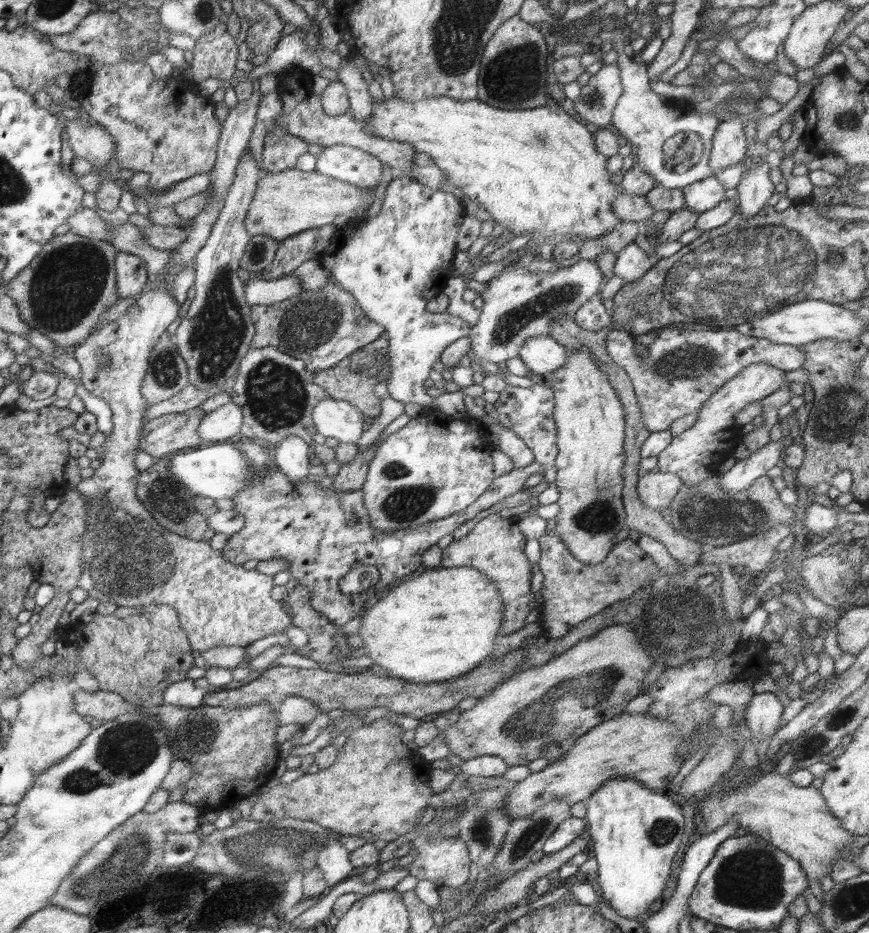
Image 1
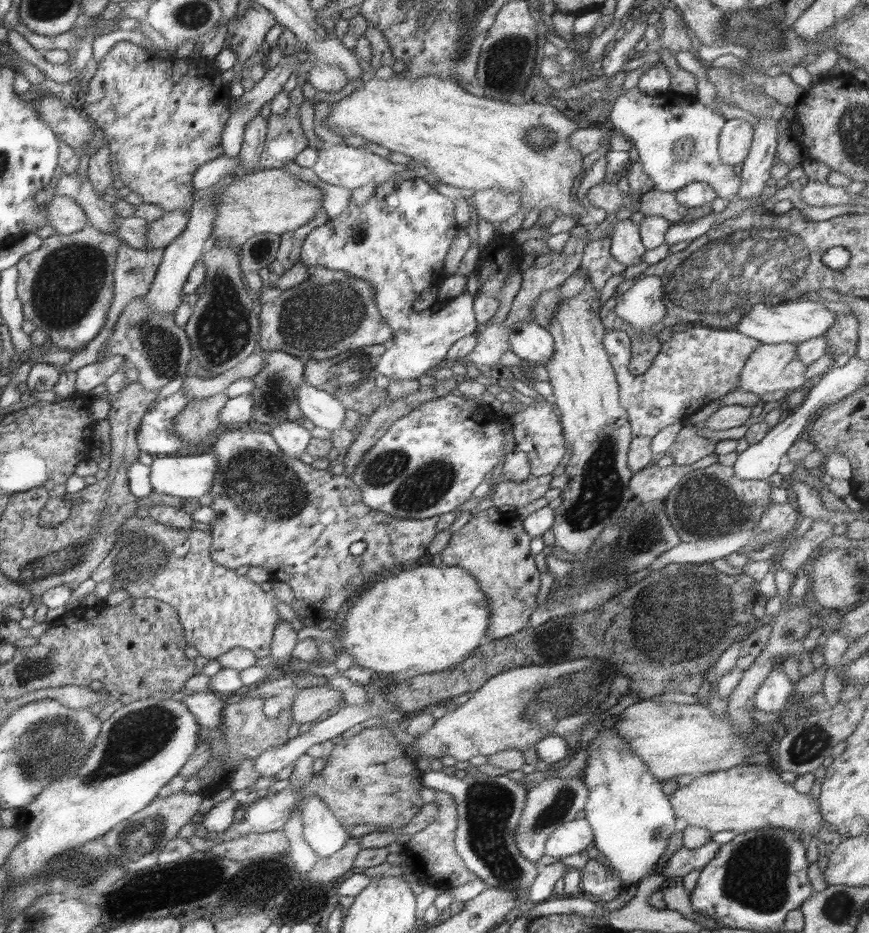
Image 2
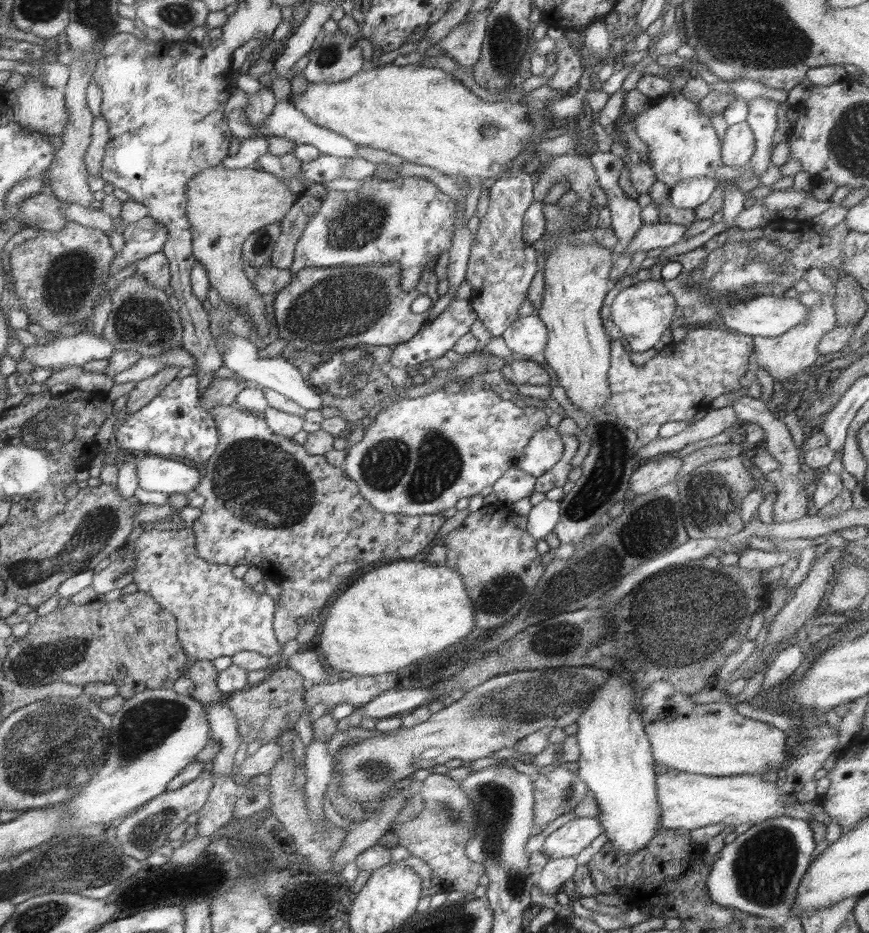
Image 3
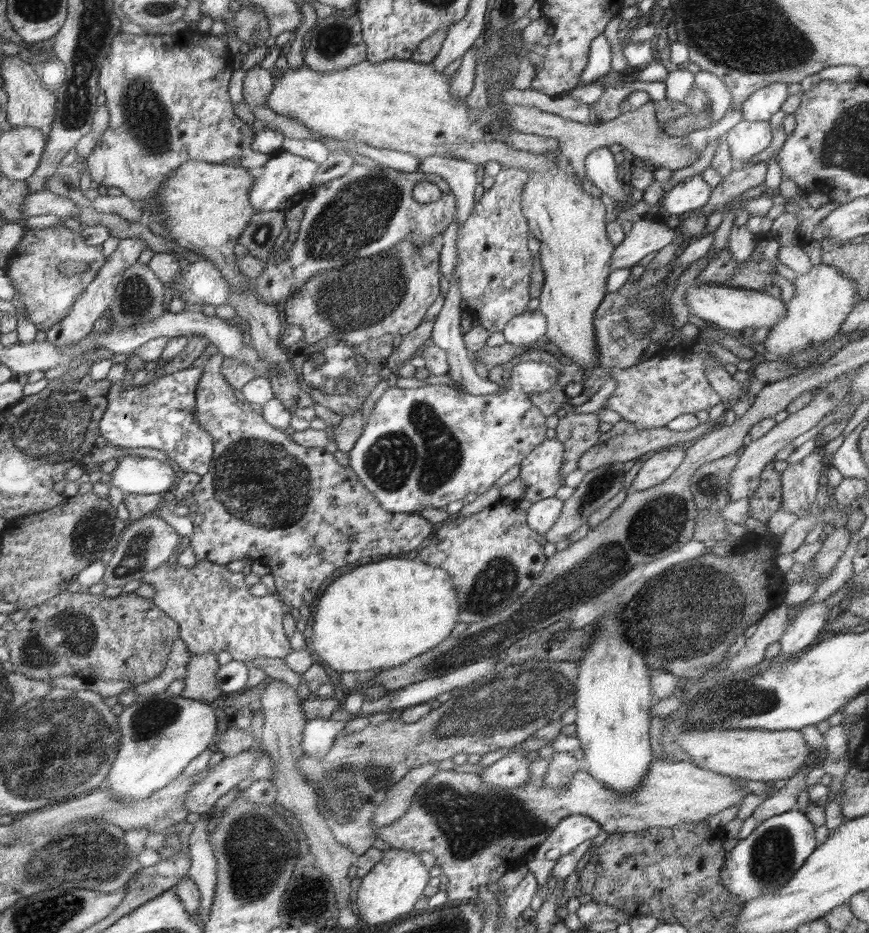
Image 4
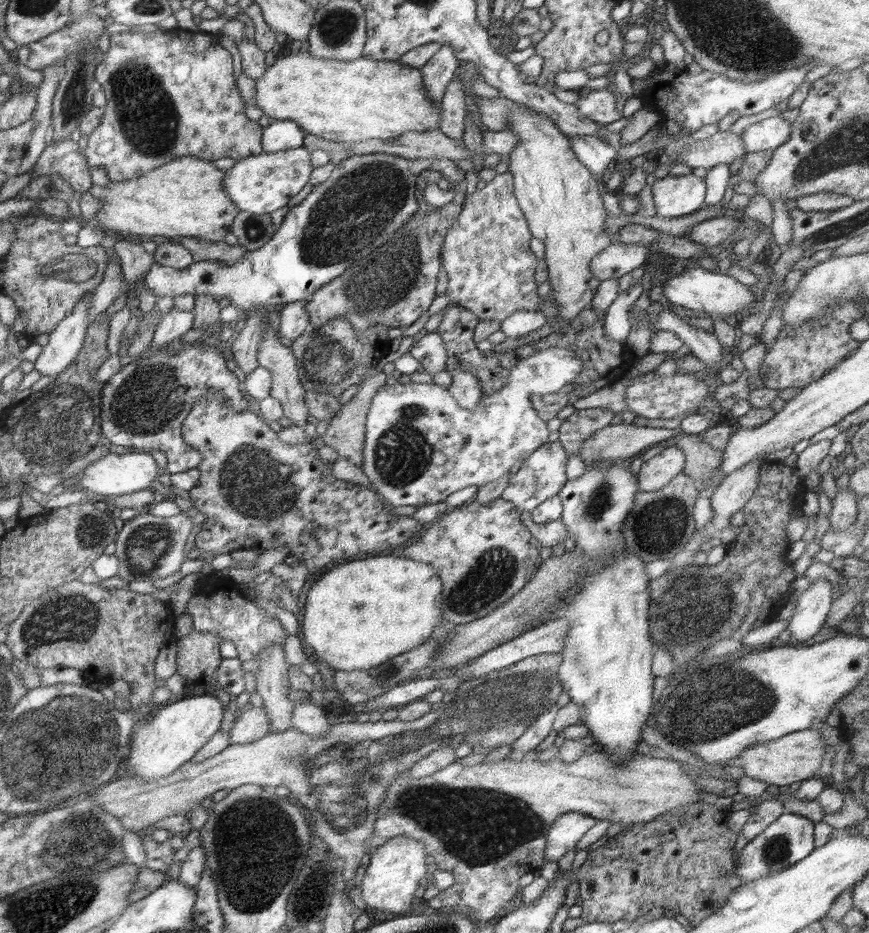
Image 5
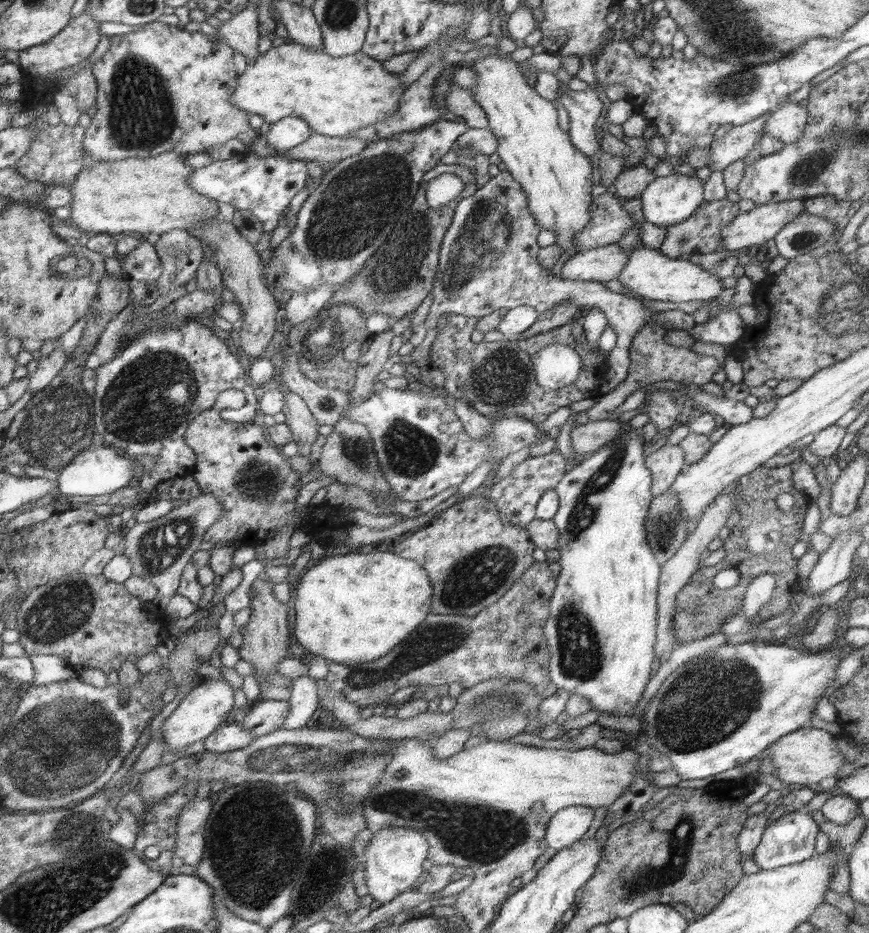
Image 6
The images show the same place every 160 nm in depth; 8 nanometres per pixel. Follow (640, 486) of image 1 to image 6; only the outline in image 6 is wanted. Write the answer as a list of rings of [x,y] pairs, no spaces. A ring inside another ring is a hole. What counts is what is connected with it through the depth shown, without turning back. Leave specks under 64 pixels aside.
[[[666,443],[645,458],[645,467],[652,474],[652,495],[668,493],[685,465],[685,452],[680,445]]]

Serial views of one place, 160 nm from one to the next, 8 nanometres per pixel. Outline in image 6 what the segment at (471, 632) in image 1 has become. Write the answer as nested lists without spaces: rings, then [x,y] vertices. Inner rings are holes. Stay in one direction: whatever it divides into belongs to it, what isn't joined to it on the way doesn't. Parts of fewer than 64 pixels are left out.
[[[378,548],[370,554],[327,554],[299,576],[293,591],[296,594],[292,608],[296,614],[294,638],[310,654],[348,666],[378,660],[414,633],[432,613],[432,588],[427,571],[418,562]]]

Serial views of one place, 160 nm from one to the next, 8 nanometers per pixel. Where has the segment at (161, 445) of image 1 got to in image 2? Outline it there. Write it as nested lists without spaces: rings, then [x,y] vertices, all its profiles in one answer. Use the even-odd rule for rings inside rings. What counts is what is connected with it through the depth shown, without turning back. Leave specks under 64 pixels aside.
[[[226,390],[202,400],[190,400],[176,416],[174,431],[181,435],[185,444],[211,439],[216,432],[220,431],[219,412],[229,400]]]

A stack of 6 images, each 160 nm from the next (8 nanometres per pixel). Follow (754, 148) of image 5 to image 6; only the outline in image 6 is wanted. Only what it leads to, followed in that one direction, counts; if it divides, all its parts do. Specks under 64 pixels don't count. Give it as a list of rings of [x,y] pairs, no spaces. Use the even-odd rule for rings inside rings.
[[[789,98],[773,110],[764,123],[764,135],[779,139],[784,144],[797,142],[807,121],[807,108]]]

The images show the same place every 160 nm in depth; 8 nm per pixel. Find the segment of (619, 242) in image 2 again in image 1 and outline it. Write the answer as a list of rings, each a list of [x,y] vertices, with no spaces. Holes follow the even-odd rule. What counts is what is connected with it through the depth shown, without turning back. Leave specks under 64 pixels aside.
[[[635,241],[626,245],[616,256],[614,275],[620,276],[625,285],[644,276],[655,263],[646,255],[645,248],[638,247]]]

